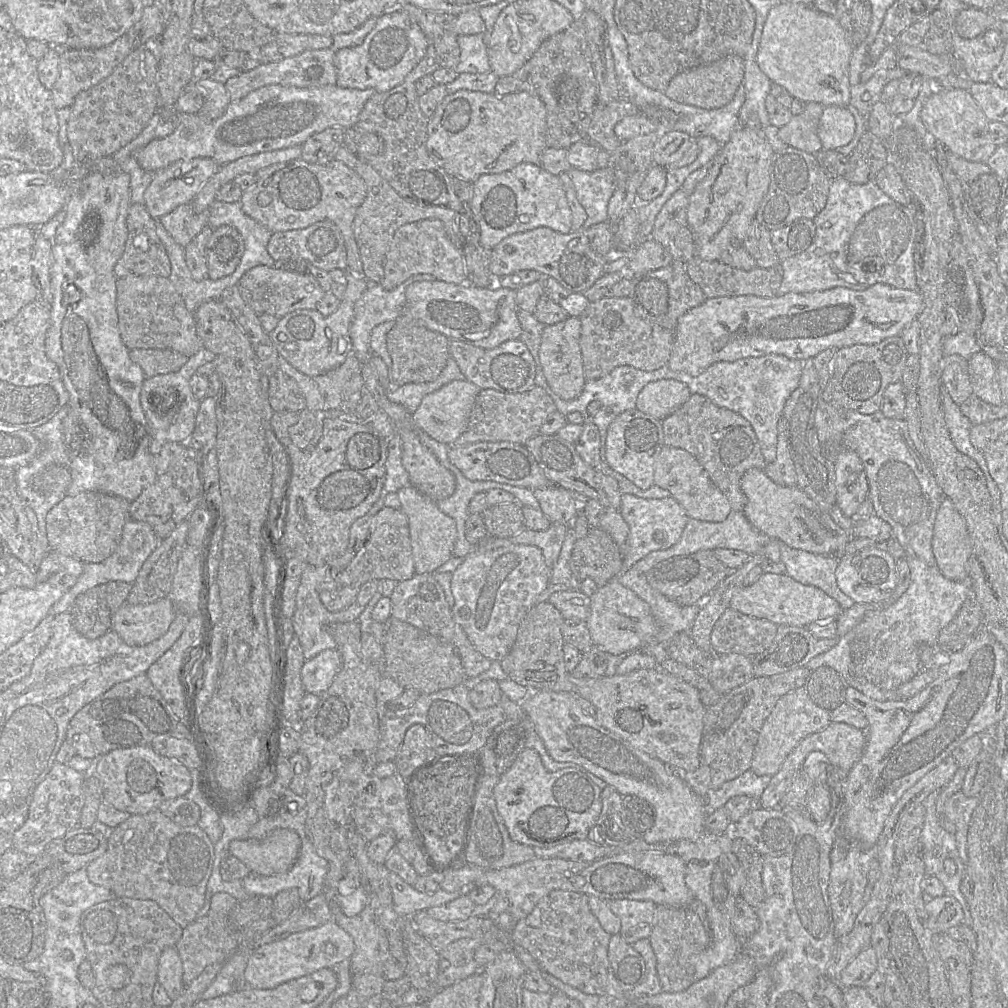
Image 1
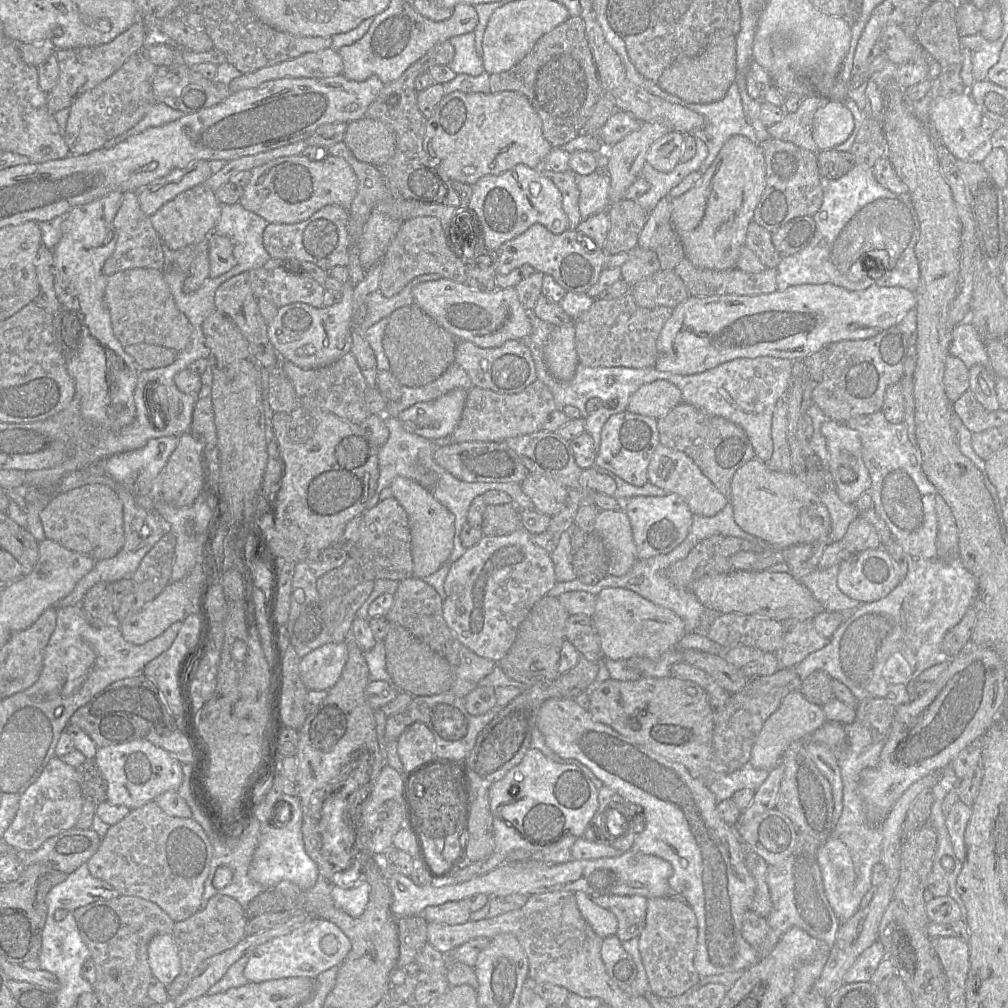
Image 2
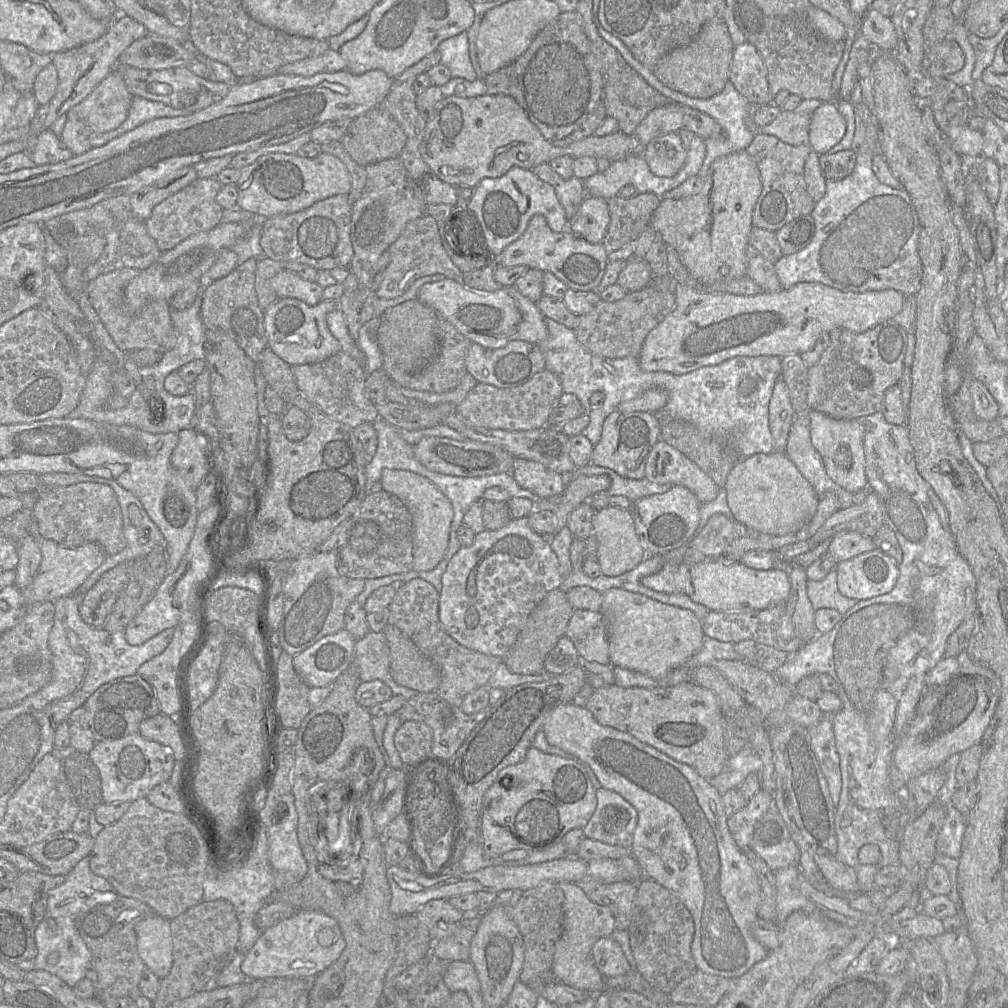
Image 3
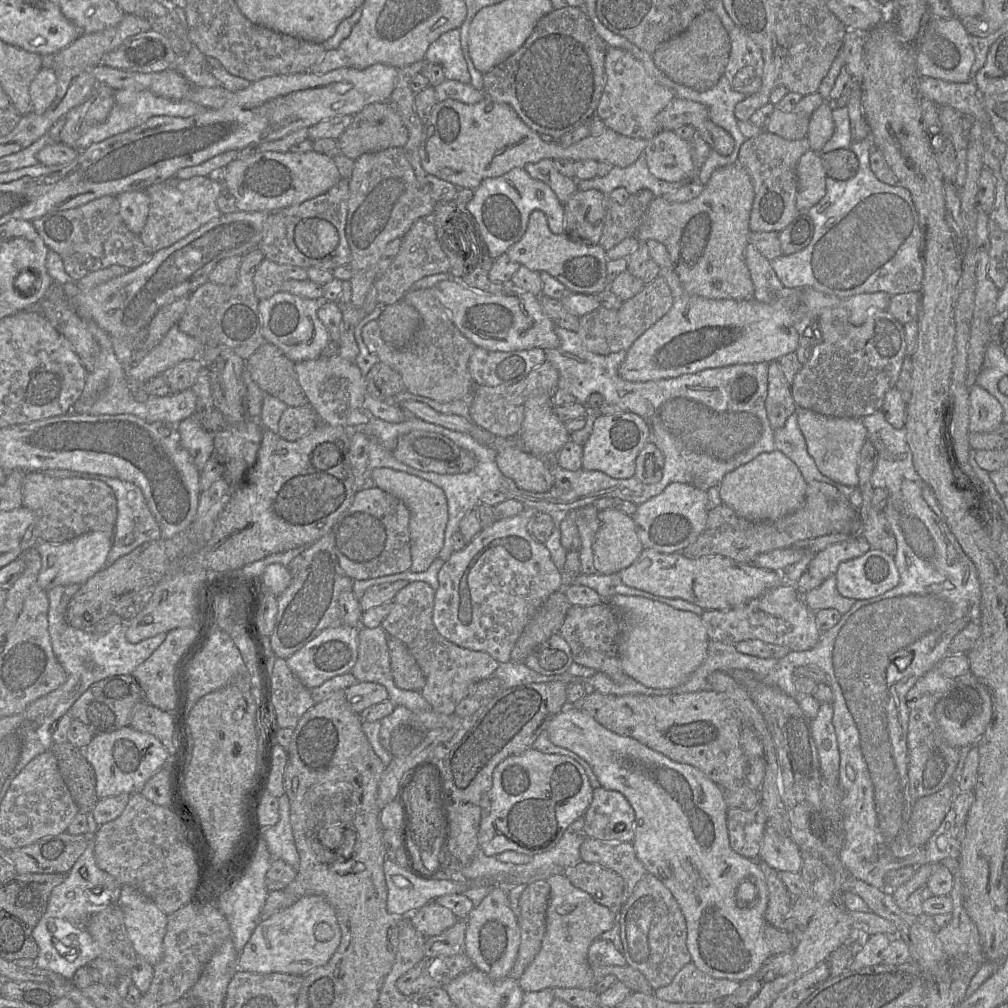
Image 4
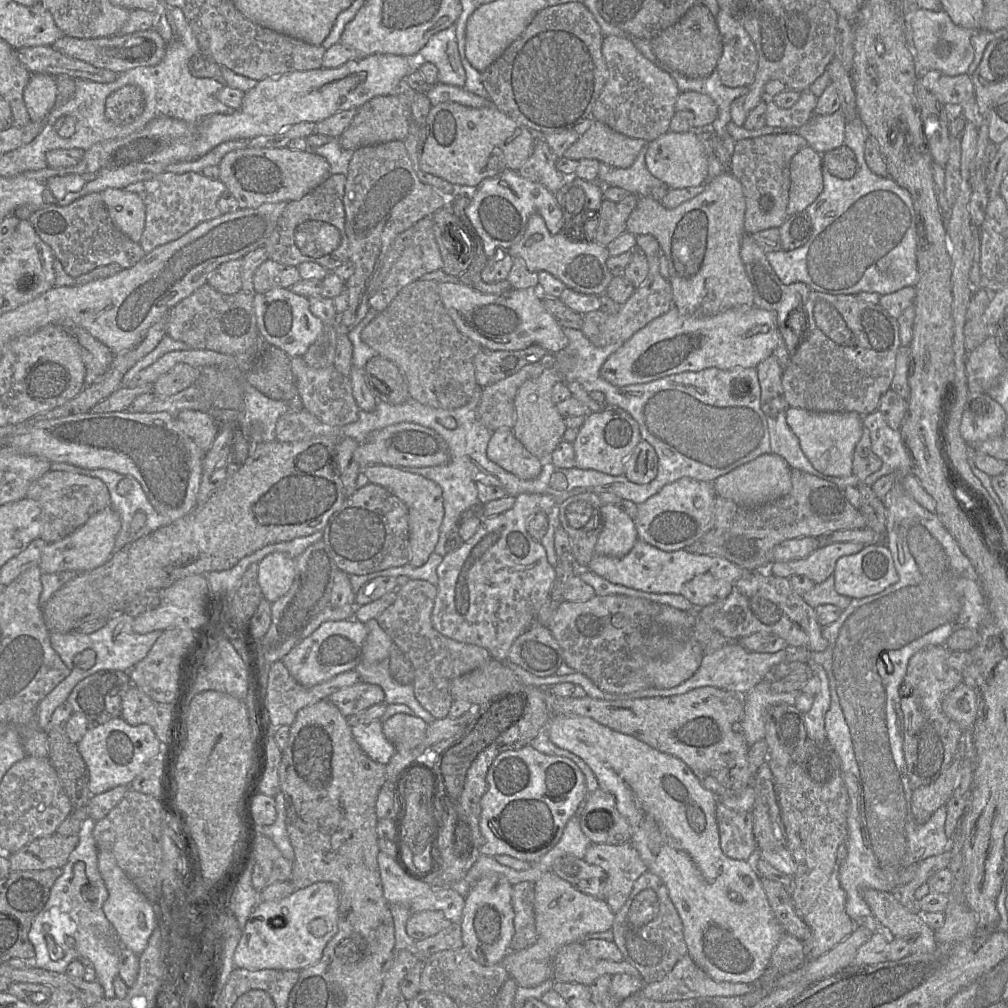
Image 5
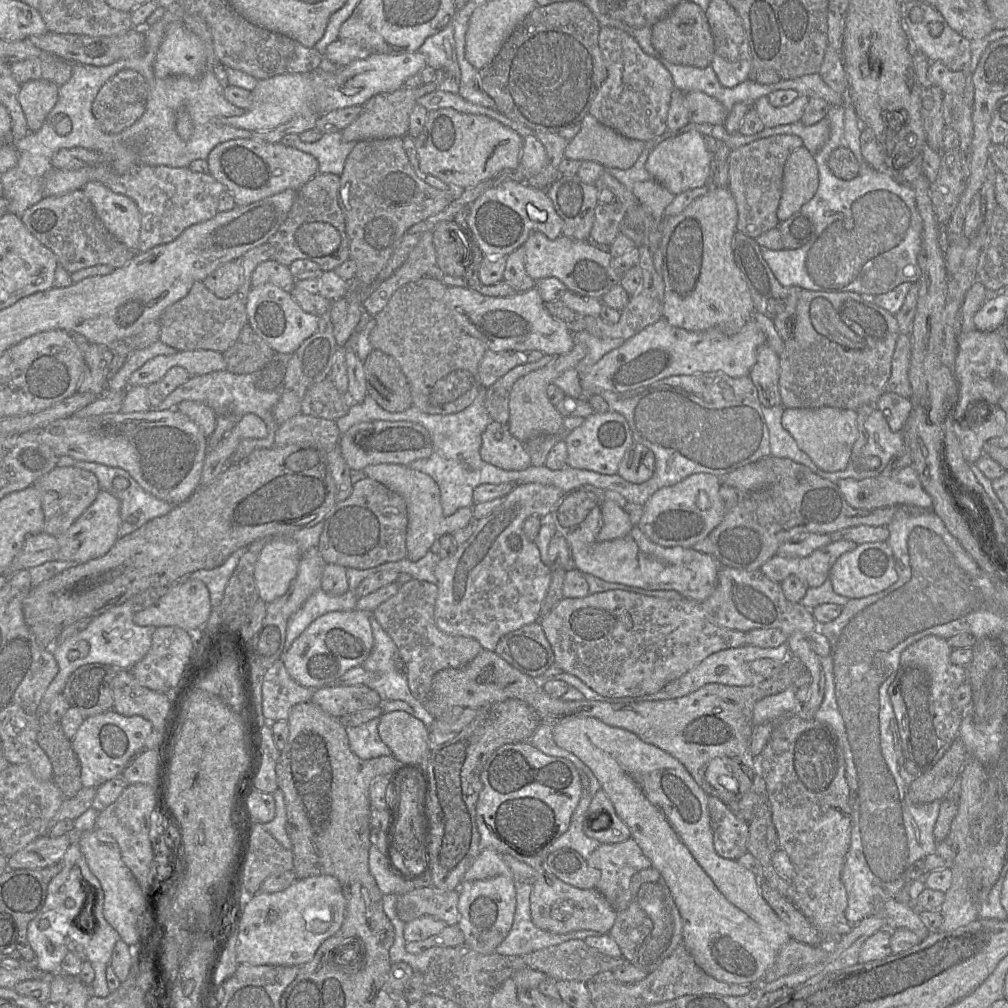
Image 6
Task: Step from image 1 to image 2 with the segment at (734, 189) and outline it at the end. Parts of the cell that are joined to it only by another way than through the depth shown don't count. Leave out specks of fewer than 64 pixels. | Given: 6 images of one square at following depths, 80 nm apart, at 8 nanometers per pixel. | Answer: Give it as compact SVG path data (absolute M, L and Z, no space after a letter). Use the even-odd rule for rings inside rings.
M742 135L732 136L700 181L687 193L672 200L671 221L685 258L698 268L735 268L765 187L766 164L759 144Z

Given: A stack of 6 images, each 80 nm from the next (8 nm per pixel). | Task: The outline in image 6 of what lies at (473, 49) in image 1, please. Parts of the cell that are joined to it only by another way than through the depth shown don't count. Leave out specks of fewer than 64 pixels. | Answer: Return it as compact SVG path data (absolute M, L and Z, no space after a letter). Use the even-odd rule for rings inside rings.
M452 22L438 33L429 36L417 51L424 55L427 65L436 71L444 71L444 79L438 89L458 94L461 72L456 58Z

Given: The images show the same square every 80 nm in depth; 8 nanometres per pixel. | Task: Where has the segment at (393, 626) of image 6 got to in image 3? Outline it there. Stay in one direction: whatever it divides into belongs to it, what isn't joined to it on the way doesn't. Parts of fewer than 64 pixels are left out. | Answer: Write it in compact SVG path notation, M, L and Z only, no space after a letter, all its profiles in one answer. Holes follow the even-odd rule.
M423 579L404 582L388 608L388 624L404 632L421 654L438 667L440 683L435 692L451 705L460 707L467 694L487 686L490 677L503 662L502 658L462 646L446 632L439 619L439 593Z

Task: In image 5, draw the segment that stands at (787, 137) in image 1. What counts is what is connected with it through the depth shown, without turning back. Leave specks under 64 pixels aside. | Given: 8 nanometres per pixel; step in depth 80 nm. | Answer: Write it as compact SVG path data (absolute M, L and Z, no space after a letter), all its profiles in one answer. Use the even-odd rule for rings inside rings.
M801 92L799 100L789 109L781 108L772 99L765 98L767 104L766 125L796 132L814 115L818 97L812 92Z

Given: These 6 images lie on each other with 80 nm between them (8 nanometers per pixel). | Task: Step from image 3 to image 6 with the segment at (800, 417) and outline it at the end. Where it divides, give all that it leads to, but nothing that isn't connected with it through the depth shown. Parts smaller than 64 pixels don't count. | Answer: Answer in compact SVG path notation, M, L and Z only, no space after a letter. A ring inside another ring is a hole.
M782 405L764 407L762 412L769 430L770 457L788 458L794 462L807 466L812 472L818 474L818 470L812 467L813 461L797 445L791 434L784 429L781 420L785 411Z

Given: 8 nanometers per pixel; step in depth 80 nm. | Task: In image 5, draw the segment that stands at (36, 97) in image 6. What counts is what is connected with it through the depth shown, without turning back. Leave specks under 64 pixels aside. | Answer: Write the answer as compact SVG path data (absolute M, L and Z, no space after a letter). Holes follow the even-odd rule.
M32 74L24 89L23 99L31 122L45 122L57 103L55 77L49 74Z

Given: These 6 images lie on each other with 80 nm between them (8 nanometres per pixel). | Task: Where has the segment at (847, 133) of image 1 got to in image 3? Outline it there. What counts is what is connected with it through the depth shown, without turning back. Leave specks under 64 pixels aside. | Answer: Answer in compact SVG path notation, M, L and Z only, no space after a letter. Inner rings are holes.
M824 102L813 114L810 124L810 146L817 154L828 153L846 133L847 123L839 113L837 103Z

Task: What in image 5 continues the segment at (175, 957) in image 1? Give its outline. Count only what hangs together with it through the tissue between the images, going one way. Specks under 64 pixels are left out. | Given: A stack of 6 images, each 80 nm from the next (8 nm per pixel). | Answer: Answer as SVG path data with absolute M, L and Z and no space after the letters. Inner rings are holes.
M98 850L97 859L99 872L108 890L108 898L103 905L104 914L114 926L122 945L130 949L136 955L140 955L147 947L150 936L158 926L158 920L162 920L163 913L148 900L126 873L118 866L114 855L110 851Z

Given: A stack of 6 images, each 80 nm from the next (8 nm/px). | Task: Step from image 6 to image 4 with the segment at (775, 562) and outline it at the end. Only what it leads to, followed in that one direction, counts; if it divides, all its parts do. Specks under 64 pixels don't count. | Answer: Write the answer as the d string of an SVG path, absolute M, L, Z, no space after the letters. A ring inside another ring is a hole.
M863 537L831 544L813 554L807 572L818 579L825 580L835 574L841 562L859 557L870 549L870 544Z

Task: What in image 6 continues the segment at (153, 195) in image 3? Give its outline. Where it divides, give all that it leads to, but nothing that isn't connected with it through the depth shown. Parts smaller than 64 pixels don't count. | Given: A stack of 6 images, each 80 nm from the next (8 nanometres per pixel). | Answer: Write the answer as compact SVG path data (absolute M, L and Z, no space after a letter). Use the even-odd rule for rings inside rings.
M98 182L87 183L81 191L89 198L107 230L127 248L137 253L141 214L135 201Z

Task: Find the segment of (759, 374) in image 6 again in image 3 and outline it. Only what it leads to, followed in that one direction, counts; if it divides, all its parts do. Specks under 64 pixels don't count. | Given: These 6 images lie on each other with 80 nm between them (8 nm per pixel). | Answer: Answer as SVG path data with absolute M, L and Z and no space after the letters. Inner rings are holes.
M781 376L777 379L769 403L769 427L773 437L774 451L785 453L787 439L794 420L788 388Z

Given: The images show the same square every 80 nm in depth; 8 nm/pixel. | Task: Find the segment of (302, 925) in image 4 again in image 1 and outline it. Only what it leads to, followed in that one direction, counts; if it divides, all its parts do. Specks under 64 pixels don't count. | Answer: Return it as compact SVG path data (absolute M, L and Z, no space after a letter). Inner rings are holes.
M331 920L325 924L293 933L284 939L268 943L251 954L244 975L250 987L272 989L287 981L310 975L321 969L332 969L355 950L351 935Z

